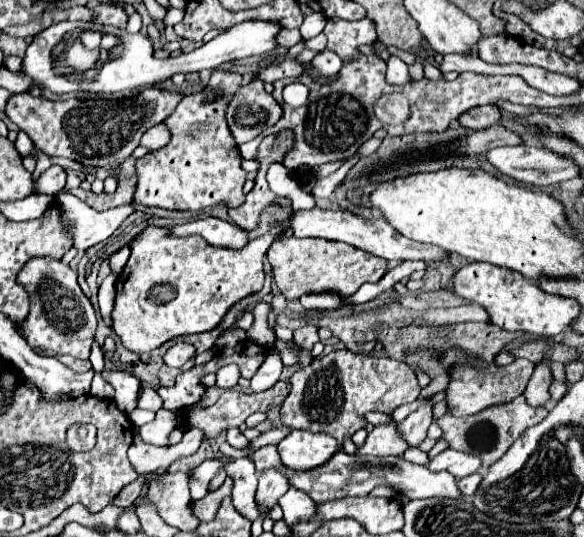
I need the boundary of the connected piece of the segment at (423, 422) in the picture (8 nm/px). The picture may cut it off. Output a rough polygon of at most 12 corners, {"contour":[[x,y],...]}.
{"contour":[[425,403],[399,429],[411,447],[427,437],[433,403]]}

